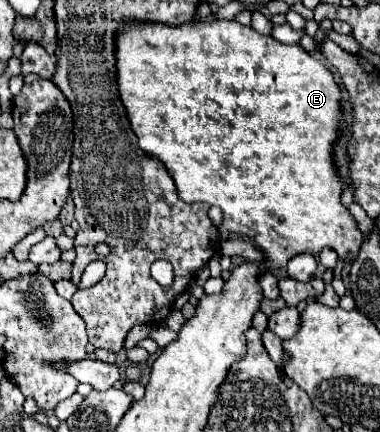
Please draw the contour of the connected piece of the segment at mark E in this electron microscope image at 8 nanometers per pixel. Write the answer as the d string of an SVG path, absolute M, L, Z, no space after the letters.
M226 19L196 21L196 23L186 23L182 27L166 27L160 23L126 23L126 27L118 31L118 41L114 49L116 49L116 67L118 67L118 93L122 105L126 107L130 127L138 137L138 147L146 155L162 161L162 165L174 179L178 195L184 203L206 201L208 205L218 205L222 209L222 224L219 229L221 240L227 236L227 231L250 237L260 247L264 259L268 259L272 267L284 267L288 259L298 253L316 255L324 247L336 249L340 257L344 257L348 263L354 263L362 245L362 233L358 231L354 217L340 203L342 181L332 161L332 145L344 121L340 113L340 87L336 85L332 73L318 59L314 59L300 43L284 45L274 41L270 35L260 35L252 27Z

